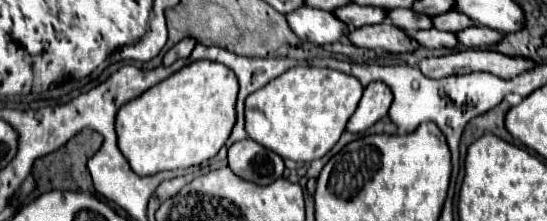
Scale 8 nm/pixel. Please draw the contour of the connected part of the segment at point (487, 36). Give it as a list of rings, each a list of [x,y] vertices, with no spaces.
[[[472,25],[472,27],[458,31],[456,39],[458,39],[458,43],[462,43],[466,47],[488,47],[488,45],[494,45],[498,39],[502,39],[502,33],[490,31],[488,27]]]

